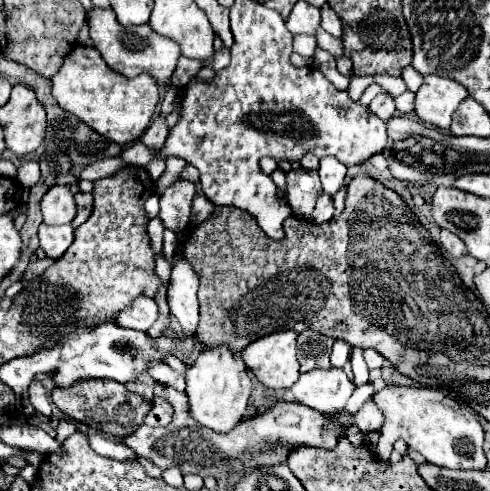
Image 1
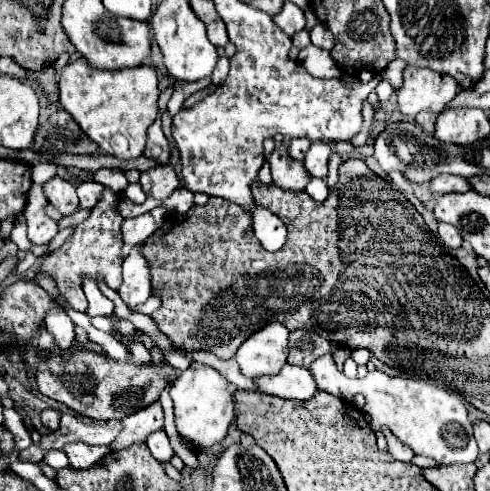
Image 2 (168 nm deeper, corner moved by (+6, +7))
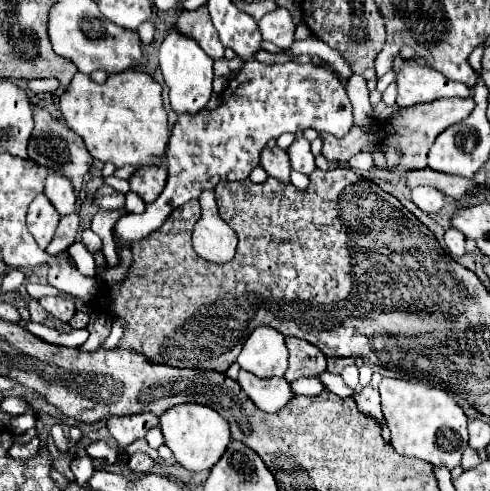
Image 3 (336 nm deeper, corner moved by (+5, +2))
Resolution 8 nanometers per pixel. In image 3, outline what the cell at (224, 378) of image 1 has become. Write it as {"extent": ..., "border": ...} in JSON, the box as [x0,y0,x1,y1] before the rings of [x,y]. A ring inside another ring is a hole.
{"extent":[159,402,231,472],"border":[[[195,402],[177,404],[177,406],[169,408],[159,420],[161,420],[159,426],[163,430],[165,444],[173,450],[175,460],[183,468],[193,470],[193,472],[201,472],[201,470],[215,466],[219,462],[219,458],[223,456],[227,444],[231,442],[229,424],[225,422],[225,418],[205,404],[195,404]]]}

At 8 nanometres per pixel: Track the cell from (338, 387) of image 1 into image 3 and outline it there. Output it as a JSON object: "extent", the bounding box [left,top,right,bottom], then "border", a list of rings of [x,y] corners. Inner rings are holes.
{"extent":[237,370,295,414],"border":[[[241,370],[237,382],[241,384],[243,392],[255,402],[257,408],[271,414],[279,412],[295,396],[291,384],[285,378],[259,378],[251,372]]]}

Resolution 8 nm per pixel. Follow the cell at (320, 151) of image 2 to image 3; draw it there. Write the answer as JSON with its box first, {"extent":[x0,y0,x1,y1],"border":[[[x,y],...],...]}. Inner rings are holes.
{"extent":[287,138,315,174],"border":[[[297,138],[289,148],[287,148],[287,154],[291,158],[291,166],[293,170],[297,172],[303,172],[303,174],[311,174],[315,170],[315,154],[311,152],[311,146],[305,138]]]}

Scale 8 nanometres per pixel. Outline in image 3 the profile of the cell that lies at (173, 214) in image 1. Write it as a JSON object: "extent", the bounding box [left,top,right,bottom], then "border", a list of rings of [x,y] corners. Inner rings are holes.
{"extent":[129,166,167,202],"border":[[[143,166],[129,180],[131,190],[143,198],[143,202],[153,202],[159,198],[167,184],[167,168],[163,166]]]}

